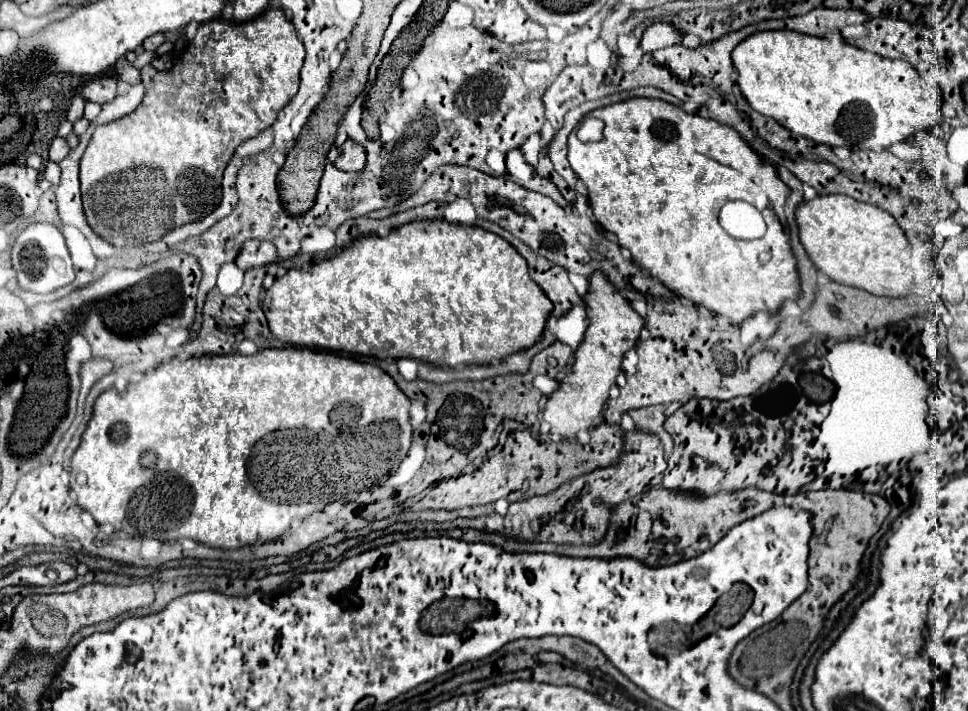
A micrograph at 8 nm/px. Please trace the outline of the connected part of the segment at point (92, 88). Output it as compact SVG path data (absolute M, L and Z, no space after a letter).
M115 76L93 78L83 88L83 98L91 100L91 102L99 102L99 104L113 100L115 94L117 94L117 78Z

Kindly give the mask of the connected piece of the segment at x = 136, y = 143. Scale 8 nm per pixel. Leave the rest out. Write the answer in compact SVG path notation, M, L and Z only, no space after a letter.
M267 8L263 14L259 14L253 20L247 20L247 22L233 22L233 20L223 20L221 16L215 16L211 22L201 24L195 38L185 46L185 52L173 64L173 68L167 72L157 72L153 76L151 84L145 90L145 98L139 104L139 108L135 108L131 114L123 116L121 120L115 120L115 122L109 122L109 124L95 128L91 142L89 142L89 146L81 158L81 194L83 194L83 208L85 208L85 214L87 214L91 228L101 238L105 238L107 242L111 242L115 246L147 244L147 242L159 240L165 232L169 232L175 226L181 226L187 222L197 222L197 220L205 218L207 214L211 214L217 208L217 204L221 202L223 170L225 170L227 162L231 160L235 148L241 142L255 138L265 128L269 128L277 120L279 110L297 94L299 70L303 66L303 56L305 56L303 42L299 40L293 22L287 20L287 16L281 8Z

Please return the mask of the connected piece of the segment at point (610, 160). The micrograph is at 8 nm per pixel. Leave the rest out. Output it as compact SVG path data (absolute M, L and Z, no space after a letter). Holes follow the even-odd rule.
M631 98L597 108L589 116L605 122L605 138L601 142L579 142L577 136L571 134L567 160L587 186L593 214L603 230L615 234L619 246L629 248L641 268L649 270L651 276L671 292L727 316L733 324L741 324L755 312L781 310L787 298L797 298L799 276L783 214L789 188L779 180L777 170L769 162L757 158L737 130L701 118L699 114L687 114L683 108L655 98ZM733 200L753 204L763 214L767 222L763 238L737 240L721 228L719 212L723 204Z

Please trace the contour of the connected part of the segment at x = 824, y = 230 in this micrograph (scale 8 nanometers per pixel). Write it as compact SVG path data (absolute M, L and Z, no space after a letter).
M823 194L813 200L803 200L797 210L795 210L795 220L799 228L799 240L811 258L811 262L825 272L831 280L845 284L845 286L855 286L861 290L867 290L875 296L905 296L913 288L913 276L911 276L911 246L895 222L895 218L865 202L857 202L851 196L845 194Z

